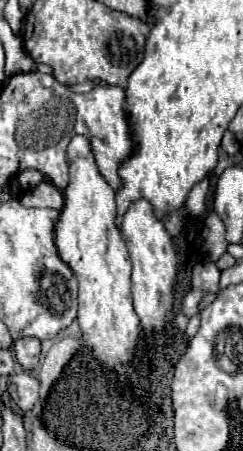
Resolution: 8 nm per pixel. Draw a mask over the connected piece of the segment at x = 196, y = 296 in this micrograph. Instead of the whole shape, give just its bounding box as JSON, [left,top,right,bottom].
[181,290,203,317]

